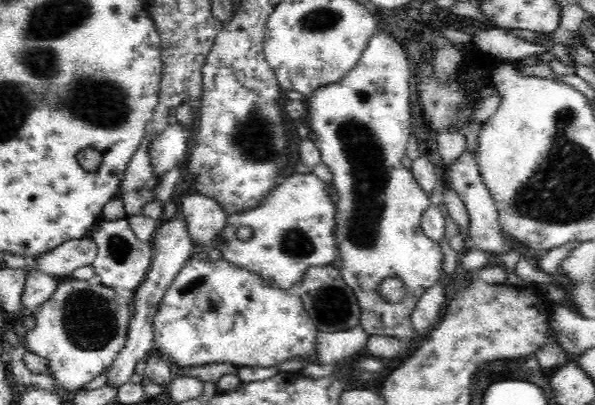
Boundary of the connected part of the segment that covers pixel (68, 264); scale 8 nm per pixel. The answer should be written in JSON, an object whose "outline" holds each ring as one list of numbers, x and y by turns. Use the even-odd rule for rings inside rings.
{"outline":[[90,235,71,239,46,252,43,257,34,257,32,268,55,276,71,275,84,266,92,266,98,253,97,243]]}

